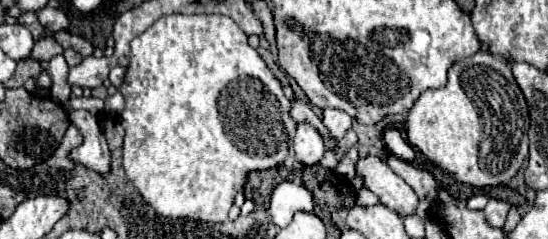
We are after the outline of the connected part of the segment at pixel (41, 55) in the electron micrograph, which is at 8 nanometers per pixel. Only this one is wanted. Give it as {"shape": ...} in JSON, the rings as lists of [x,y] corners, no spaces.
{"shape":[[[47,37],[47,39],[41,39],[41,41],[35,43],[35,47],[33,47],[29,57],[37,59],[37,61],[49,61],[51,57],[55,57],[59,53],[63,53],[63,47],[55,39]]]}

